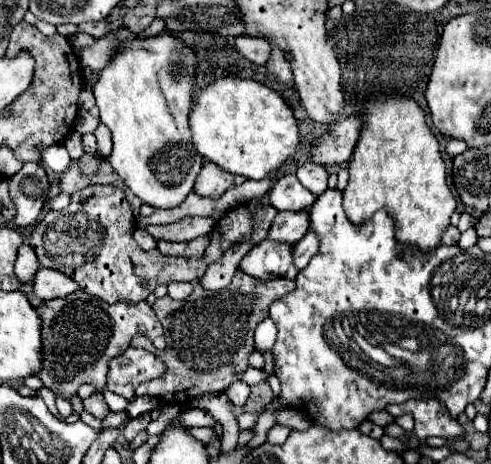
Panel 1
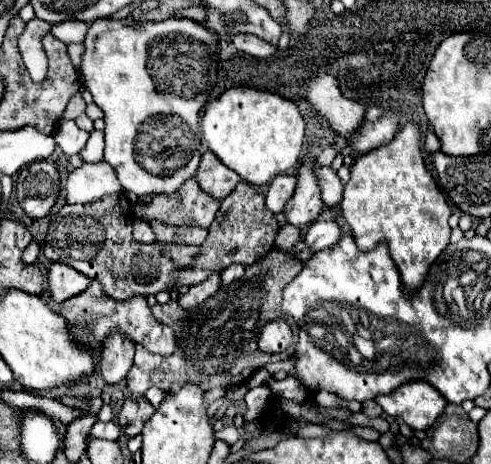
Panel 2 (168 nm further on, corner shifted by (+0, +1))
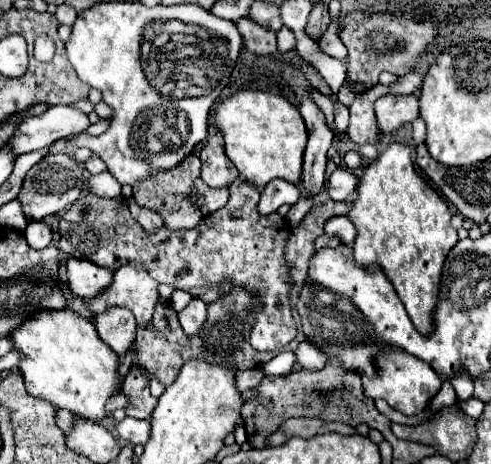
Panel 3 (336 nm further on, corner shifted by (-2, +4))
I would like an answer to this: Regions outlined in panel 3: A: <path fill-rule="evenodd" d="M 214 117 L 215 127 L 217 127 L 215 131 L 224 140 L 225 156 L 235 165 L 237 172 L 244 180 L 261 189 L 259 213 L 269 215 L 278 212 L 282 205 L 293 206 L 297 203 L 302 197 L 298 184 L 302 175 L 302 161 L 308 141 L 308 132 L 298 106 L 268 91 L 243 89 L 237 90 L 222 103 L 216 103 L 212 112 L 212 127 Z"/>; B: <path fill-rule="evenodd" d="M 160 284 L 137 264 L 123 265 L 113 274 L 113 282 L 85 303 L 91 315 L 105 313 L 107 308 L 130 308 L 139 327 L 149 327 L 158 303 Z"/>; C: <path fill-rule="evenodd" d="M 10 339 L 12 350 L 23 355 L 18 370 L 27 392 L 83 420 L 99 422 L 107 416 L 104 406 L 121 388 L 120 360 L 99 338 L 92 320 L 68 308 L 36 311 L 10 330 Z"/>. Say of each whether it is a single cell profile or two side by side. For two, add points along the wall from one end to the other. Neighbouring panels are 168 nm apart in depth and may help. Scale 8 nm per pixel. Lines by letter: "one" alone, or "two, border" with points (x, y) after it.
A: two, border (297, 185), (290, 180), (275, 177), (261, 189)
B: one
C: one

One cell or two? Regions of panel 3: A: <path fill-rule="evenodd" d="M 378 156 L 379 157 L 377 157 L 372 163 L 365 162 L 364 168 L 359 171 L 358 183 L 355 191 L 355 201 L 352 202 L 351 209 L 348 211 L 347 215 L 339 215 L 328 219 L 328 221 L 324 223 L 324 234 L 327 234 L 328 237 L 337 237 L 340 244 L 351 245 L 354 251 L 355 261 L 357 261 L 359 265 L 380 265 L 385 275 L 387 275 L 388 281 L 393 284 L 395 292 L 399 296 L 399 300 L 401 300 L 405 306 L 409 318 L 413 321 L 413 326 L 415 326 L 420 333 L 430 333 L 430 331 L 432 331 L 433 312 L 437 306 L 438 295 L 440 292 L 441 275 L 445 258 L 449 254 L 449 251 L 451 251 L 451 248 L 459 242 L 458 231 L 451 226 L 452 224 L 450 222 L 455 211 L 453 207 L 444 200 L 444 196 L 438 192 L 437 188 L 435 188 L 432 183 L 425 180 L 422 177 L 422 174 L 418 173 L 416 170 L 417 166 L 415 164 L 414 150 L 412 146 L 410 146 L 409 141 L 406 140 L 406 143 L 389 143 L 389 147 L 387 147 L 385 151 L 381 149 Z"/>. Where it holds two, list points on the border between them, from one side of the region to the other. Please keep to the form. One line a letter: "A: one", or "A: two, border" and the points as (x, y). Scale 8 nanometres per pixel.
A: two, border (346, 215), (356, 231), (351, 244)

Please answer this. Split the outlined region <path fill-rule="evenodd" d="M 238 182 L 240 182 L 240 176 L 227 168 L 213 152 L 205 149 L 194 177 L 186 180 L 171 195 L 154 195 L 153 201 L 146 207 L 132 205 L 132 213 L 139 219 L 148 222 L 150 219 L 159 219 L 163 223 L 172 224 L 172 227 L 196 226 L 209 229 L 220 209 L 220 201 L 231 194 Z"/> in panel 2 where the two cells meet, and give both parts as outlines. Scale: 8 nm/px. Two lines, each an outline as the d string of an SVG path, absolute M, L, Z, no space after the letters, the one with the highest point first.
M208 149L203 150L195 177L203 192L218 201L229 196L235 186L237 186L237 183L240 182L240 176L235 171L227 168Z
M196 177L183 183L171 195L154 195L146 207L132 205L134 217L150 221L159 219L172 227L196 226L209 229L217 212L220 201L203 192Z

